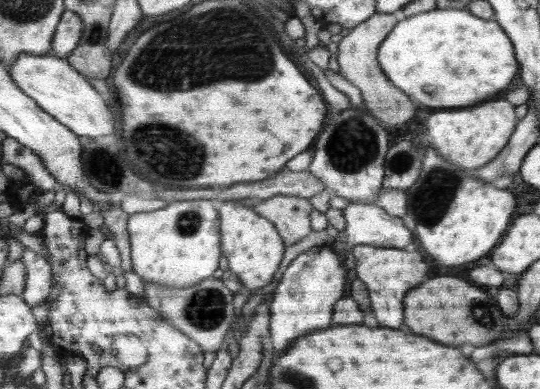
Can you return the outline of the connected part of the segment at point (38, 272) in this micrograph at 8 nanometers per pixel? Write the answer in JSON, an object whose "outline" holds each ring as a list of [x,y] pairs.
{"outline":[[[29,249],[22,260],[28,267],[26,290],[22,296],[32,307],[44,305],[54,290],[54,266],[49,259]]]}

